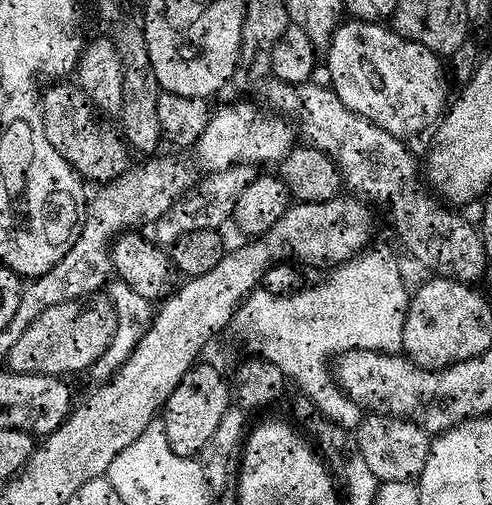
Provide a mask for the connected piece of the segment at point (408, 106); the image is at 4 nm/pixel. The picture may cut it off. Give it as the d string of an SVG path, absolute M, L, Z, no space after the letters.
M348 19L337 28L327 56L327 68L331 71L329 84L335 95L358 116L372 120L390 136L408 138L440 119L449 100L447 80L439 65L440 57L430 48L383 27L387 26Z

